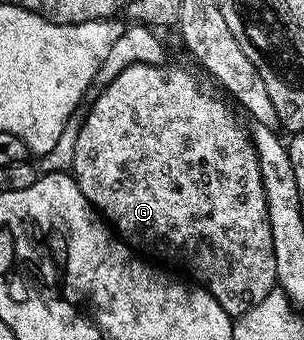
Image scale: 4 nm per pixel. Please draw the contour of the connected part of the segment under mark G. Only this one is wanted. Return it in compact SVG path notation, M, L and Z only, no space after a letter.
M165 62L158 65L130 65L129 68L122 70L108 86L100 90L97 100L90 104L89 112L83 113L70 172L75 176L76 185L80 187L82 194L86 194L86 198L92 203L92 207L133 249L141 253L149 252L149 254L144 253L149 257L172 256L174 263L181 264L182 267L192 271L191 279L199 287L205 288L216 299L218 306L222 306L222 310L226 310L233 318L239 318L258 302L262 302L262 298L266 298L266 294L277 287L276 267L274 266L274 238L270 234L270 218L266 210L266 194L262 190L262 174L260 160L256 157L256 145L250 139L249 129L240 125L240 120L236 117L237 109L227 99L224 100L211 96L200 85L199 78L190 69L183 68L180 64Z

